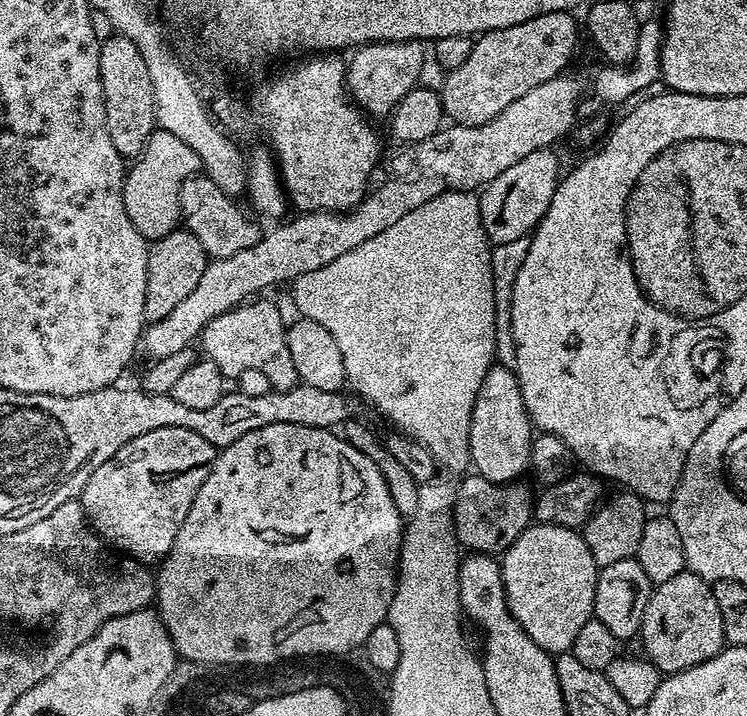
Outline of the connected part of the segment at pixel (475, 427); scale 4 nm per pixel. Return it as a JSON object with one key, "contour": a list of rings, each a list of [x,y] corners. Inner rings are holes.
{"contour":[[[493,363],[482,382],[482,390],[478,390],[478,398],[474,402],[474,410],[470,414],[470,442],[468,443],[468,459],[471,467],[481,476],[481,481],[488,484],[510,484],[521,479],[523,472],[530,468],[530,450],[534,429],[532,420],[526,410],[526,402],[522,402],[522,390],[518,386],[515,371],[500,363]]]}

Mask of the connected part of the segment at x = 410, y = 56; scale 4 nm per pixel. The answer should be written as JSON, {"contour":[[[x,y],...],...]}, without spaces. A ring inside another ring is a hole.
{"contour":[[[416,40],[364,44],[351,53],[345,67],[345,84],[348,95],[357,107],[372,118],[389,117],[406,94],[417,85],[424,57],[423,43]]]}

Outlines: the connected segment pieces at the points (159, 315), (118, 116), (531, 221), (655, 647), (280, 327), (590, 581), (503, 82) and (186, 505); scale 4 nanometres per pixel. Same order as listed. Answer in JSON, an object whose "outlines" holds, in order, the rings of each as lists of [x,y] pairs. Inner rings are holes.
{"outlines":[[[[183,226],[166,234],[166,238],[151,241],[148,250],[145,321],[166,318],[166,314],[170,314],[170,310],[179,306],[194,291],[194,286],[198,286],[208,263],[210,258],[206,250],[202,250],[202,242],[198,242],[198,238],[194,238],[194,234],[190,234]]],[[[112,34],[109,37],[109,40],[105,39],[100,45],[100,73],[102,74],[102,94],[104,95],[104,105],[106,106],[106,130],[110,130],[110,142],[114,142],[114,150],[118,150],[120,156],[135,158],[143,154],[150,134],[157,131],[156,115],[154,114],[154,85],[150,83],[150,74],[146,71],[145,59],[142,58],[142,54],[138,54],[138,46],[134,46],[134,42],[130,42],[130,38],[125,36]]],[[[552,148],[534,150],[484,185],[479,193],[480,213],[482,226],[493,245],[527,237],[546,214],[546,206],[550,206],[550,198],[554,198],[554,190],[562,175],[560,160],[554,153]]],[[[687,570],[674,574],[667,582],[655,585],[642,614],[639,643],[644,643],[643,655],[658,666],[662,674],[690,670],[726,647],[722,610],[714,602],[712,584]]],[[[253,298],[214,318],[200,333],[198,344],[202,352],[204,347],[203,355],[222,370],[224,377],[235,378],[242,374],[242,370],[262,370],[273,390],[285,392],[298,383],[290,346],[286,346],[286,319],[274,301],[264,299]]],[[[533,522],[502,554],[500,569],[508,605],[522,630],[526,630],[526,634],[530,634],[542,650],[553,654],[571,652],[578,630],[582,630],[582,626],[586,626],[586,622],[594,616],[592,607],[598,566],[583,535],[574,528]]],[[[571,11],[551,12],[518,22],[518,26],[479,33],[466,62],[447,73],[440,87],[445,117],[452,124],[482,126],[534,86],[561,75],[576,52],[576,20],[572,16]]],[[[178,426],[150,430],[150,434],[141,434],[126,442],[126,446],[122,446],[114,458],[102,462],[102,466],[90,474],[90,482],[86,482],[78,499],[93,532],[101,540],[125,556],[133,556],[143,564],[156,566],[164,559],[170,546],[174,546],[178,529],[190,516],[190,506],[194,506],[194,494],[198,494],[202,482],[206,482],[206,474],[217,456],[217,448],[206,442],[206,438],[194,434],[194,430],[182,430]]]]}

